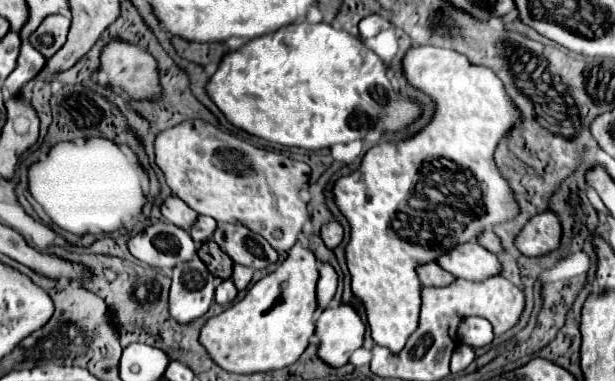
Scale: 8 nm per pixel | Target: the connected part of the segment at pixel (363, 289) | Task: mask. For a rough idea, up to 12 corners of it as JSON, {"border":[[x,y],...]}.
{"border":[[411,48],[435,98],[339,178],[373,340],[419,326],[417,266],[519,216],[495,150],[523,114],[487,66]]}

